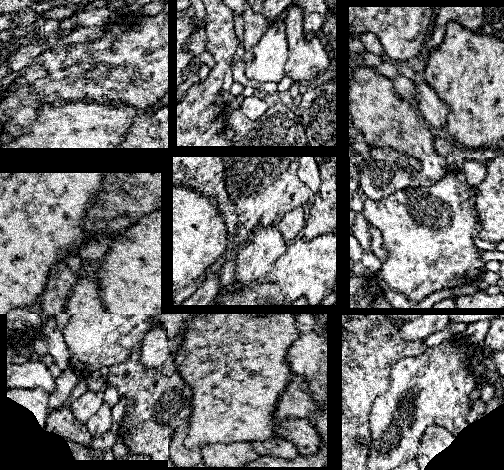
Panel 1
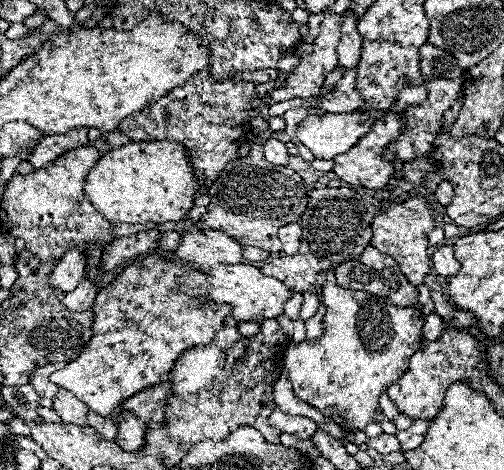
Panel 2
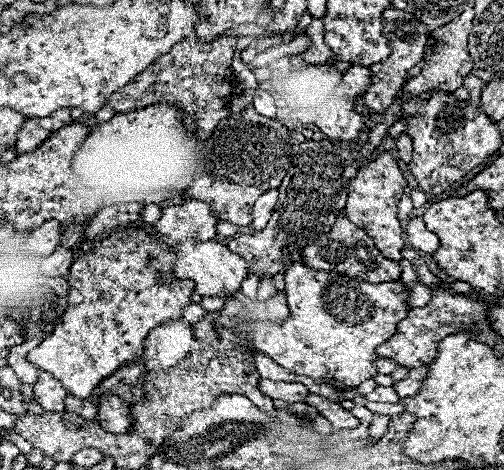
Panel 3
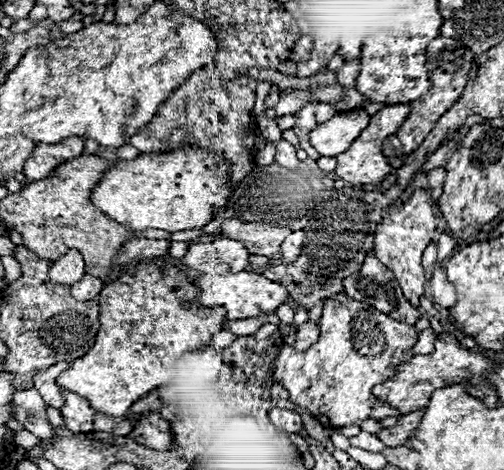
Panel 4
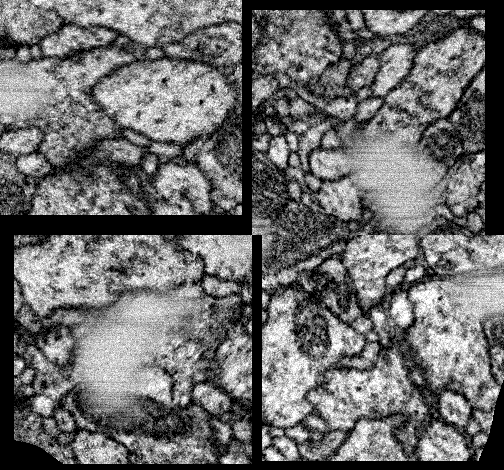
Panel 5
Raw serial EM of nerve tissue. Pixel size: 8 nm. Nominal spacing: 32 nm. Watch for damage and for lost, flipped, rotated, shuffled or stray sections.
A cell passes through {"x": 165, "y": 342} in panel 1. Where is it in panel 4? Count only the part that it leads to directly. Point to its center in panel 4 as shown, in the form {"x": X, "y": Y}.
{"x": 71, "y": 268}

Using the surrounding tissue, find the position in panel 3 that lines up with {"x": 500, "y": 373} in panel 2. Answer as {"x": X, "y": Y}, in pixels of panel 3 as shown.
{"x": 496, "y": 326}

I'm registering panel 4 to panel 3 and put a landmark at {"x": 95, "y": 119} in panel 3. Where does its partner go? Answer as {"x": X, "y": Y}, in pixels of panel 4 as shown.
{"x": 114, "y": 155}

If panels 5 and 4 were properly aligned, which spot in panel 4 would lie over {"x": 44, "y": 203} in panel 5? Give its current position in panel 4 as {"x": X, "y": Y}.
{"x": 109, "y": 316}

